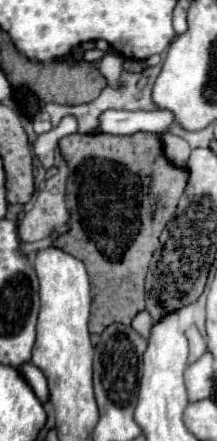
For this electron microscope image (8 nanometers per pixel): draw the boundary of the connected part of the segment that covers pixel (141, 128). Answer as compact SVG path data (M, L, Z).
M107 110L101 116L99 128L107 134L163 134L175 124L171 110Z

